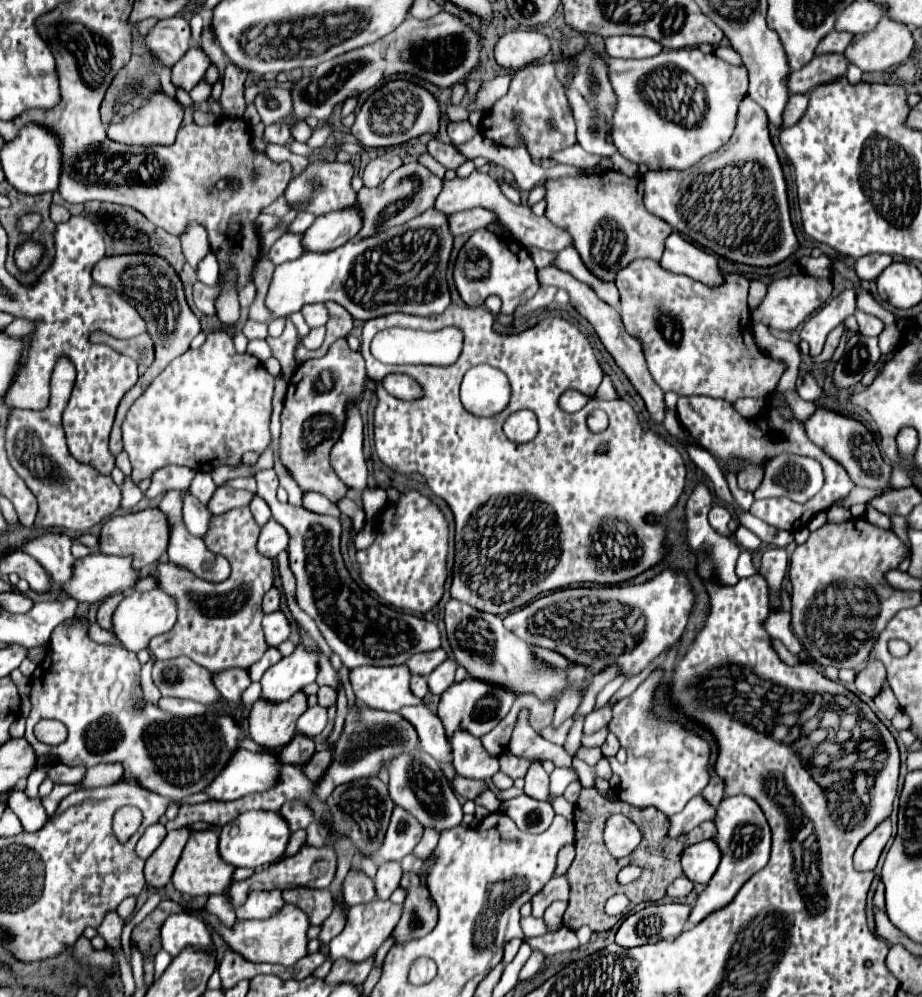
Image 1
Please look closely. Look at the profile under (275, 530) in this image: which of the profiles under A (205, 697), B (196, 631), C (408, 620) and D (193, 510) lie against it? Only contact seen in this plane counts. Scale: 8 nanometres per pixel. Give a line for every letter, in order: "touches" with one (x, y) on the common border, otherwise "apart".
A: apart
B: touches (259, 551)
C: touches (284, 529)
D: apart

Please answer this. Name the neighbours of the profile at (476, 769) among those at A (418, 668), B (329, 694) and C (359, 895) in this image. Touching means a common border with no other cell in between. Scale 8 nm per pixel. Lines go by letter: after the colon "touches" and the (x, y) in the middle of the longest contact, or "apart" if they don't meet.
A: apart
B: apart
C: apart

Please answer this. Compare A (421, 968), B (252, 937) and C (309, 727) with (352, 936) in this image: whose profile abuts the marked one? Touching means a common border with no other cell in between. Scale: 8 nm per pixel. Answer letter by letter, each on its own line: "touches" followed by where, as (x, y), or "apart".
A: apart
B: apart
C: apart

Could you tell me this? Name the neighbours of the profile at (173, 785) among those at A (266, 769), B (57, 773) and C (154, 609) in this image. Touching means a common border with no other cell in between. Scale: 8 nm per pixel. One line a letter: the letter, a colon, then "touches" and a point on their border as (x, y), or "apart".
A: touches (222, 769)
B: touches (71, 766)
C: touches (126, 649)

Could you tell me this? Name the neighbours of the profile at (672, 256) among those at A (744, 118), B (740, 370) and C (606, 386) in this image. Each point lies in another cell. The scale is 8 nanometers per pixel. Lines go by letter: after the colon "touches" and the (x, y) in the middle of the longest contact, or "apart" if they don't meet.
A: touches (695, 243)
B: touches (691, 277)
C: apart

